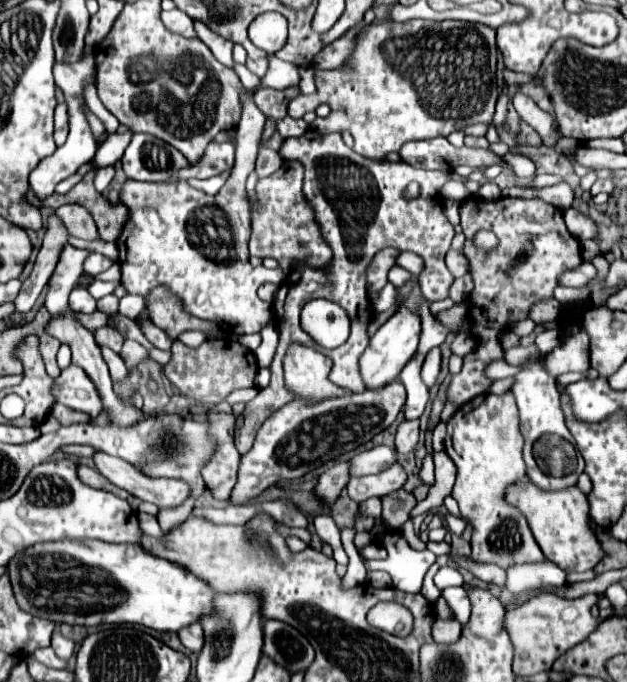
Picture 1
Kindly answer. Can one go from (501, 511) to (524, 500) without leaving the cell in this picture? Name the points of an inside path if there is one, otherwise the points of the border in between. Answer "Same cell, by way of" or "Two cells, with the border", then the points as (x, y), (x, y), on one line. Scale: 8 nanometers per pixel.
Two cells, with the border (527, 476), (522, 477), (522, 479), (516, 481), (516, 483), (510, 485), (505, 490), (505, 500), (522, 512), (542, 553)

